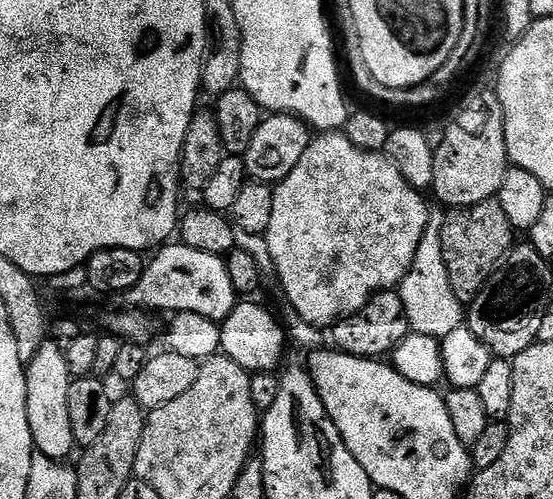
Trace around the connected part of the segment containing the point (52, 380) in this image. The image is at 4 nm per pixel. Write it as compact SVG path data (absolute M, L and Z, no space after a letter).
M51 342L44 344L26 366L26 418L30 422L32 447L51 460L67 461L67 456L77 451L74 429L70 427L70 410L66 410L73 379L70 366L66 366L66 354Z

